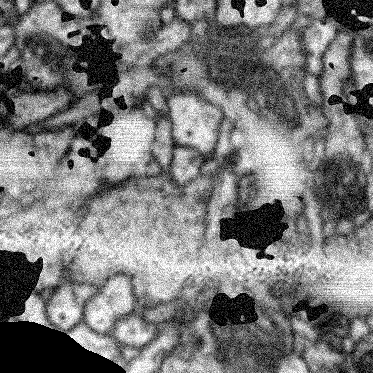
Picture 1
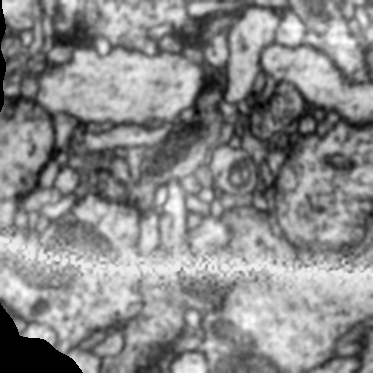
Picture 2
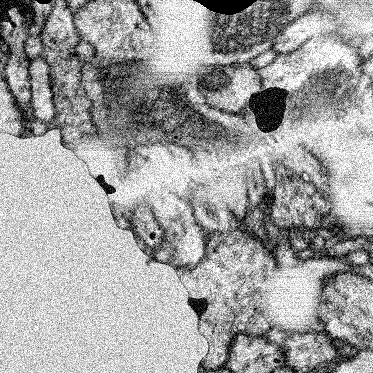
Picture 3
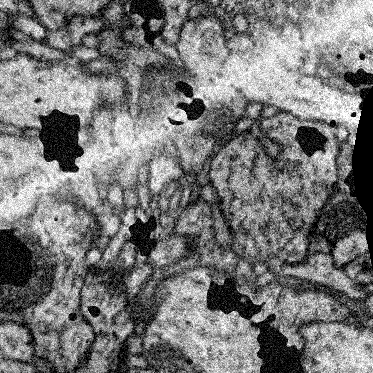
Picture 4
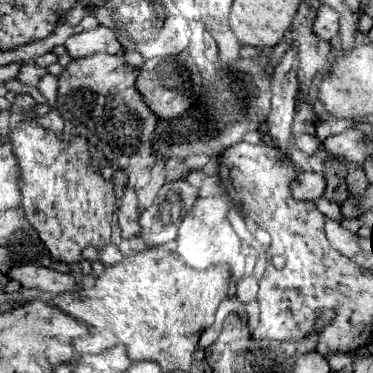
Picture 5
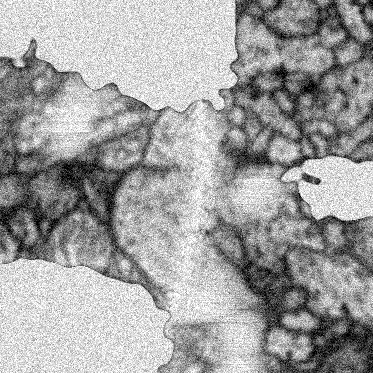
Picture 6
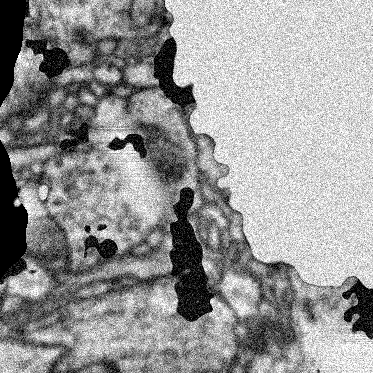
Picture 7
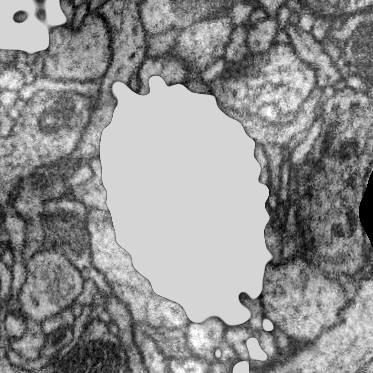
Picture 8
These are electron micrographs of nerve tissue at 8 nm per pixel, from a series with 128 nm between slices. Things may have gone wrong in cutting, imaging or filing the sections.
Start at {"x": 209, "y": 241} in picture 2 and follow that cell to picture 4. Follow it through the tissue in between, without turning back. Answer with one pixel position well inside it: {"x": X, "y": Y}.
{"x": 168, "y": 250}

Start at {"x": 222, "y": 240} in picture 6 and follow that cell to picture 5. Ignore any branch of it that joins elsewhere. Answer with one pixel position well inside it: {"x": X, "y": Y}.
{"x": 98, "y": 94}

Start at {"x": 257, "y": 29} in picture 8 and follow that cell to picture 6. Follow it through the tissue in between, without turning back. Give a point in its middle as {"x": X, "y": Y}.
{"x": 346, "y": 51}

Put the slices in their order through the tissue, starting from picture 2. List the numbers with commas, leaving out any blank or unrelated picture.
2, 4, 7, 5, 3, 1, 8, 6

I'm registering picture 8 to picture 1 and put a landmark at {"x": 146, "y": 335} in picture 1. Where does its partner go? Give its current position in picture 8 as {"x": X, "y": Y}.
{"x": 178, "y": 370}

